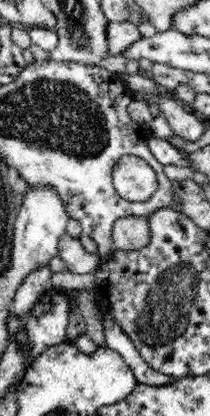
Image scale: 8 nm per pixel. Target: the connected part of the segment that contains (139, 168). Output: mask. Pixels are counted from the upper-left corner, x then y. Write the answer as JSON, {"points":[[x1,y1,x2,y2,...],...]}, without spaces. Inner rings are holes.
{"points":[[130,154,114,164,112,179,117,194,131,202,145,202,158,187,157,173,152,166]]}

